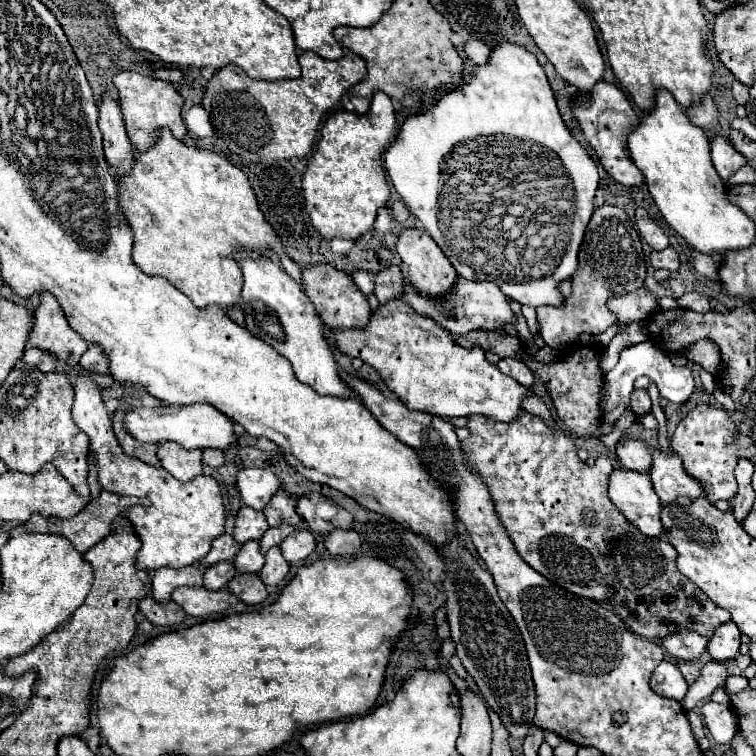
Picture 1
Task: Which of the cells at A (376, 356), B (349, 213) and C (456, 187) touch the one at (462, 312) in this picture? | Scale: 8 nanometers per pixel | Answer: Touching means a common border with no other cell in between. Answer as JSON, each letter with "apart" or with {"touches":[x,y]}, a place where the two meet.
{"A":{"touches":[428,316]},"B":"apart","C":{"touches":[487,281]}}

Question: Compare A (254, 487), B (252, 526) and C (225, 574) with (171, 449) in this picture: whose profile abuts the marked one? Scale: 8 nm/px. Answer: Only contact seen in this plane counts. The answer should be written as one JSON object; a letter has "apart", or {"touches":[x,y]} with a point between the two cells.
{"A":"apart","B":"apart","C":"apart"}

